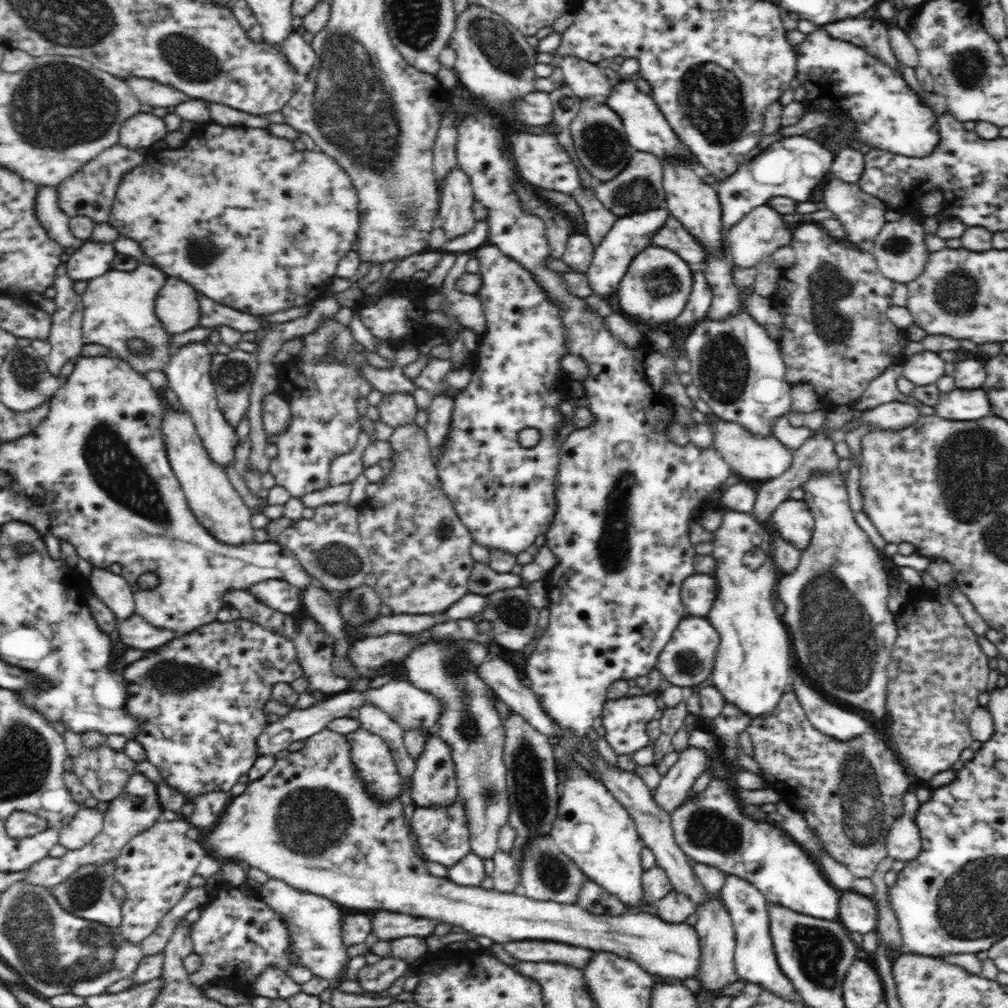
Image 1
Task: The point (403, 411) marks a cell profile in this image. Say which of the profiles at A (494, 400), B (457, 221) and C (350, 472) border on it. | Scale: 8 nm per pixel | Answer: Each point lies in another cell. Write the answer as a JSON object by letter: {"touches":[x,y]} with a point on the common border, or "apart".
{"A":"apart","B":"apart","C":"apart"}

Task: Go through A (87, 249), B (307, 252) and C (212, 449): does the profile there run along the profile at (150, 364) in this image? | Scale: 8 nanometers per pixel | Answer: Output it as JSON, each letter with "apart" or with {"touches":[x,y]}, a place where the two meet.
{"A":{"touches":[99,276]},"B":{"touches":[161,270]},"C":{"touches":[167,362]}}

